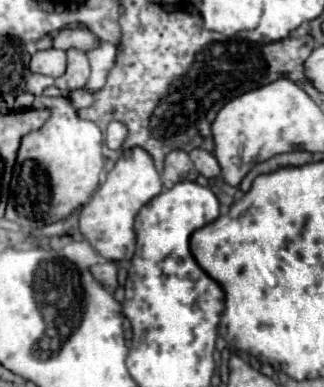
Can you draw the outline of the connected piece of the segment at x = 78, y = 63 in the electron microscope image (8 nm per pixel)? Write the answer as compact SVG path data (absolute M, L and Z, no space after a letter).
M68 49L66 55L68 55L68 69L62 77L56 79L56 87L58 89L84 87L90 77L90 65L88 65L86 53L78 51L78 49Z

